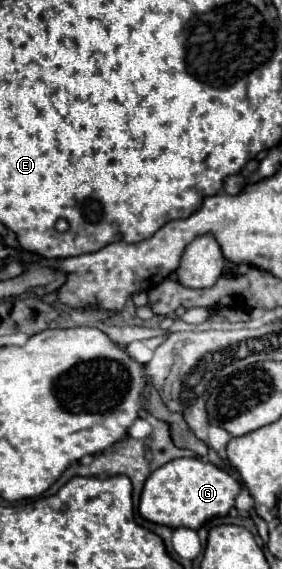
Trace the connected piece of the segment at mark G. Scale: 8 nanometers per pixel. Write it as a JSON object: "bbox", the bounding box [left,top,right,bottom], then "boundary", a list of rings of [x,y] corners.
{"bbox":[138,458,242,530],"boundary":[[[178,458],[150,474],[142,490],[138,512],[142,518],[156,524],[200,530],[208,520],[216,516],[226,516],[234,506],[240,490],[242,482],[232,478],[228,472],[220,470],[212,462],[206,462],[202,458]]]}

